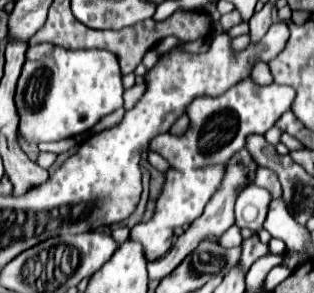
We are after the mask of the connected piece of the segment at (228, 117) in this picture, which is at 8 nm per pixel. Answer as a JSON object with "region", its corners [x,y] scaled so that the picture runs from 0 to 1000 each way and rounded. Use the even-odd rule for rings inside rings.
{"region":[[[799,256],[768,270],[755,297],[717,311],[717,324],[621,331],[589,386],[602,392],[602,433],[583,461],[513,454],[475,488],[475,515],[506,522],[545,577],[640,577],[697,556],[723,556],[761,509],[780,502],[780,474],[799,454],[850,454],[889,399],[927,372],[939,338],[939,311],[927,297],[895,297],[882,283],[818,290]]]}

